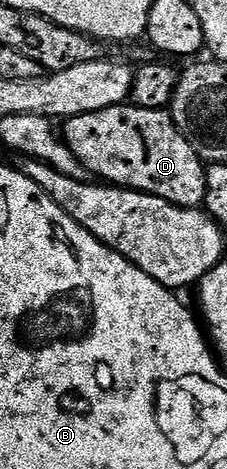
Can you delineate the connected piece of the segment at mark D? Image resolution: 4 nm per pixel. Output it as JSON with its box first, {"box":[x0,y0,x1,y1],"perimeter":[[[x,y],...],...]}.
{"box":[62,102,208,209],"perimeter":[[[125,102],[118,106],[110,106],[106,110],[98,110],[94,114],[78,114],[77,116],[71,116],[69,120],[63,121],[62,128],[64,128],[64,132],[62,131],[62,139],[66,147],[72,151],[72,155],[80,161],[81,165],[83,165],[87,171],[89,168],[89,170],[96,175],[93,177],[99,178],[104,182],[115,182],[123,188],[130,188],[134,191],[161,196],[164,199],[168,199],[170,203],[177,204],[182,208],[199,209],[201,205],[204,204],[204,195],[208,193],[208,178],[206,175],[205,161],[202,159],[196,145],[177,128],[176,122],[172,118],[171,111],[163,108],[138,108],[131,102]]]}

